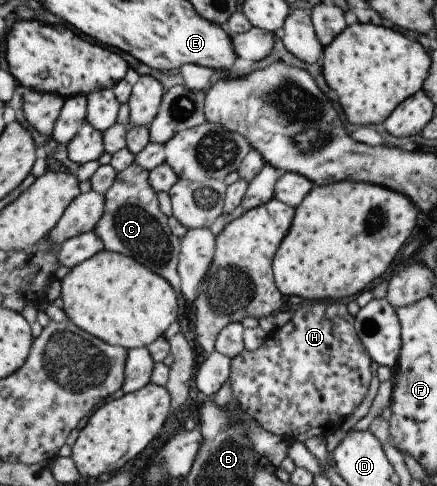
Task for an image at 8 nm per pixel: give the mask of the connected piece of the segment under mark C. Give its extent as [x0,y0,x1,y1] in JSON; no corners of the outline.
[92,161,180,292]

